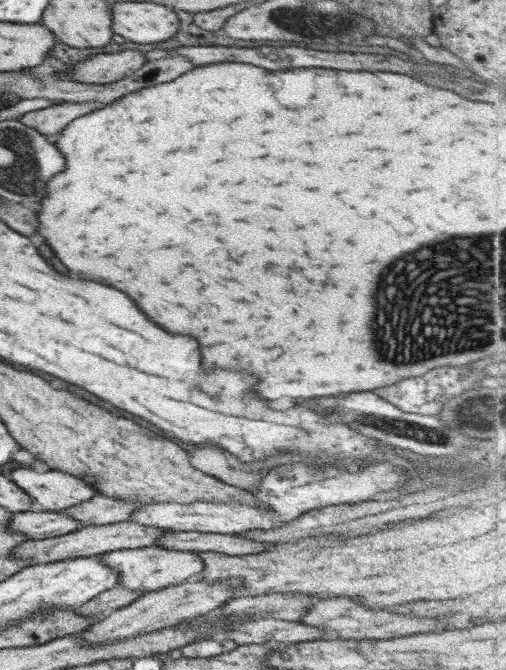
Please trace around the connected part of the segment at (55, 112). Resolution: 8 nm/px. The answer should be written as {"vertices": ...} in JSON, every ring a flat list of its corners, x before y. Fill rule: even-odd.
{"vertices":[[95,100,87,102,61,102,43,109,26,112,18,119,27,128,37,130,41,136,49,136,65,128,69,122,78,116,94,111,104,105]]}

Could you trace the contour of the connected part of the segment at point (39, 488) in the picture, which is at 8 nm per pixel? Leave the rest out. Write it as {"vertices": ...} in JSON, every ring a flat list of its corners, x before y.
{"vertices":[[21,468,13,470,9,476,17,487,41,506,43,512,62,512,98,494,93,485,59,470,35,472]]}

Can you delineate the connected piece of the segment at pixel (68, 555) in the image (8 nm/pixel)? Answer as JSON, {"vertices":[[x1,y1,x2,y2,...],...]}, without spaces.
{"vertices":[[133,521,116,522,111,524,81,526,76,531,49,537,44,539,27,539,25,542,13,548,11,555,21,559,26,564,34,565,41,563,57,562,63,559,73,559,77,557,88,557,100,555,101,553,111,552,121,549,134,549,143,547,155,547,157,540,167,534,165,529,159,527,149,527]]}

